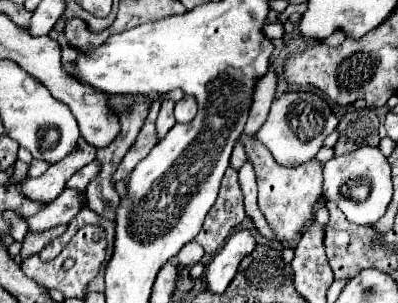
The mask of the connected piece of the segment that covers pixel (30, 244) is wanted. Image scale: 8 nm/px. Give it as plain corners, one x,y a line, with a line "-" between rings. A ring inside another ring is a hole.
59,225
43,233
28,232
20,252
22,260
33,254
39,253
47,244
49,244
49,242
63,234
66,229
67,225

